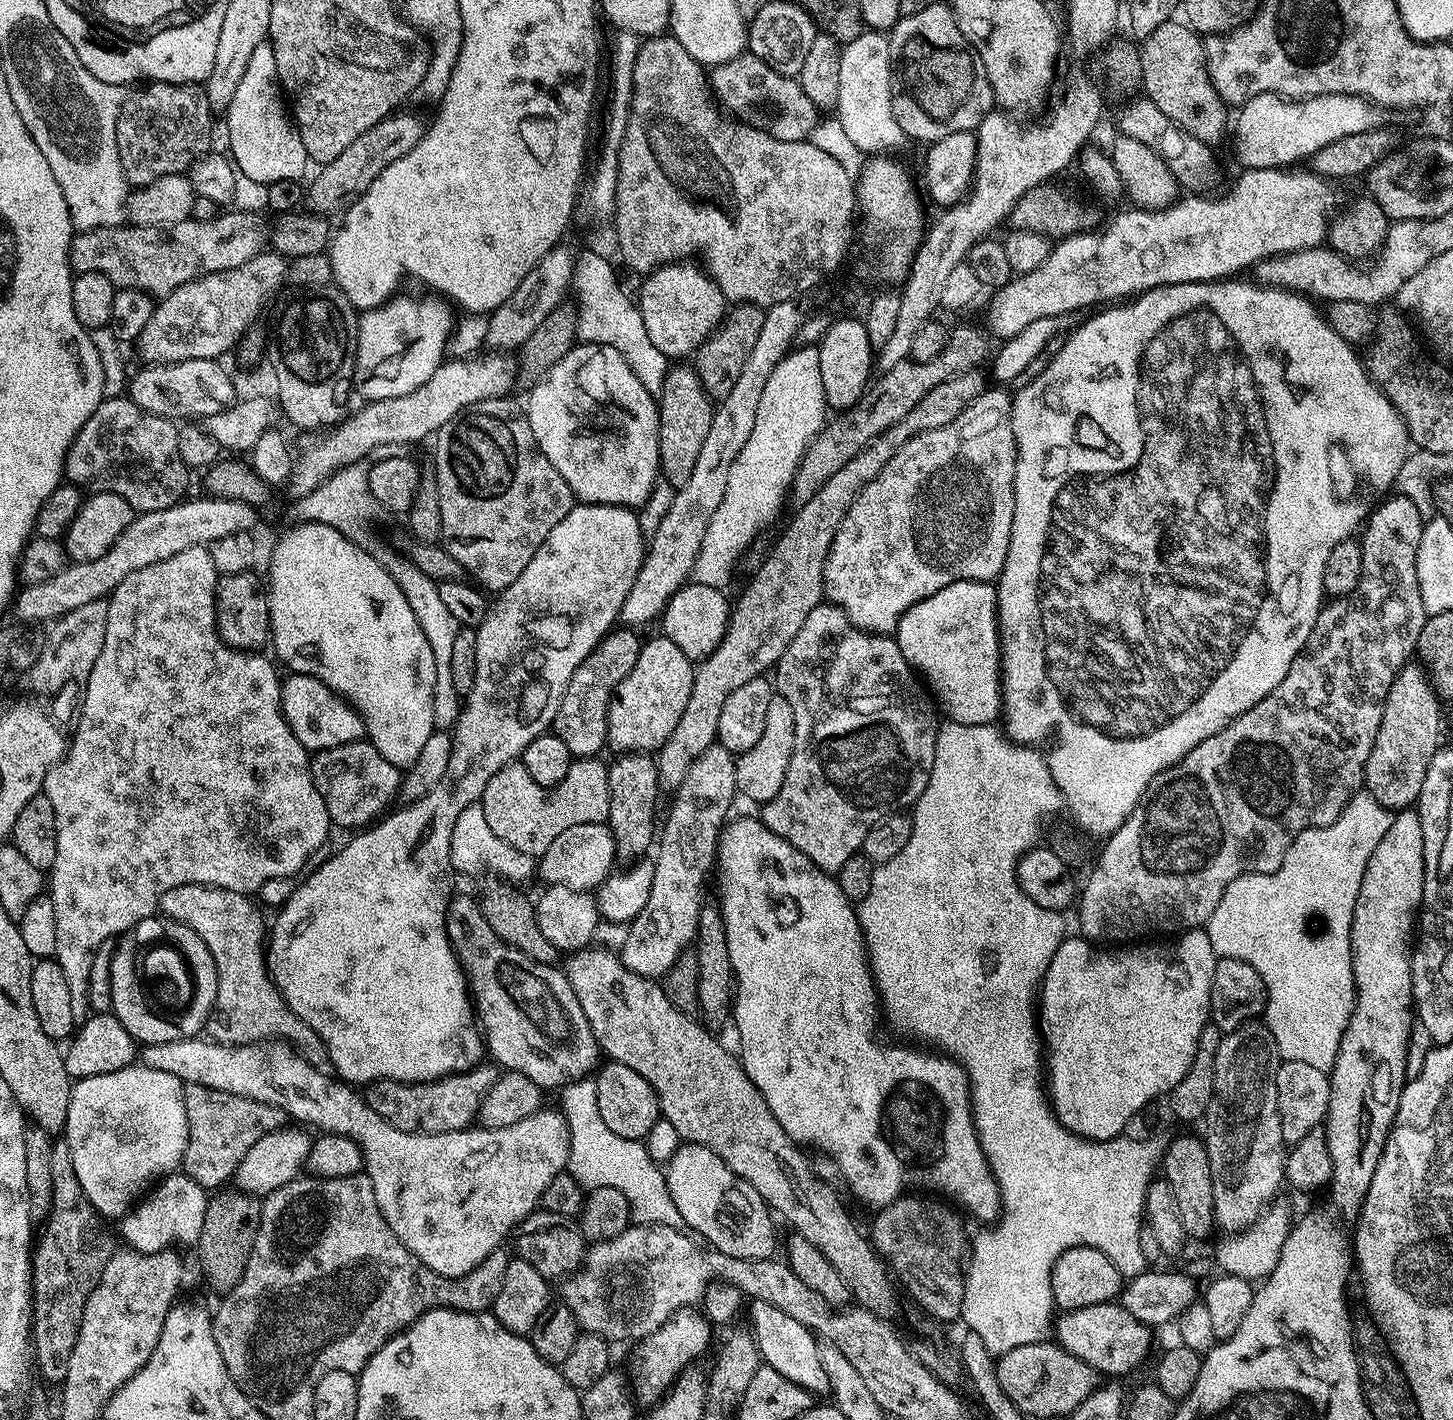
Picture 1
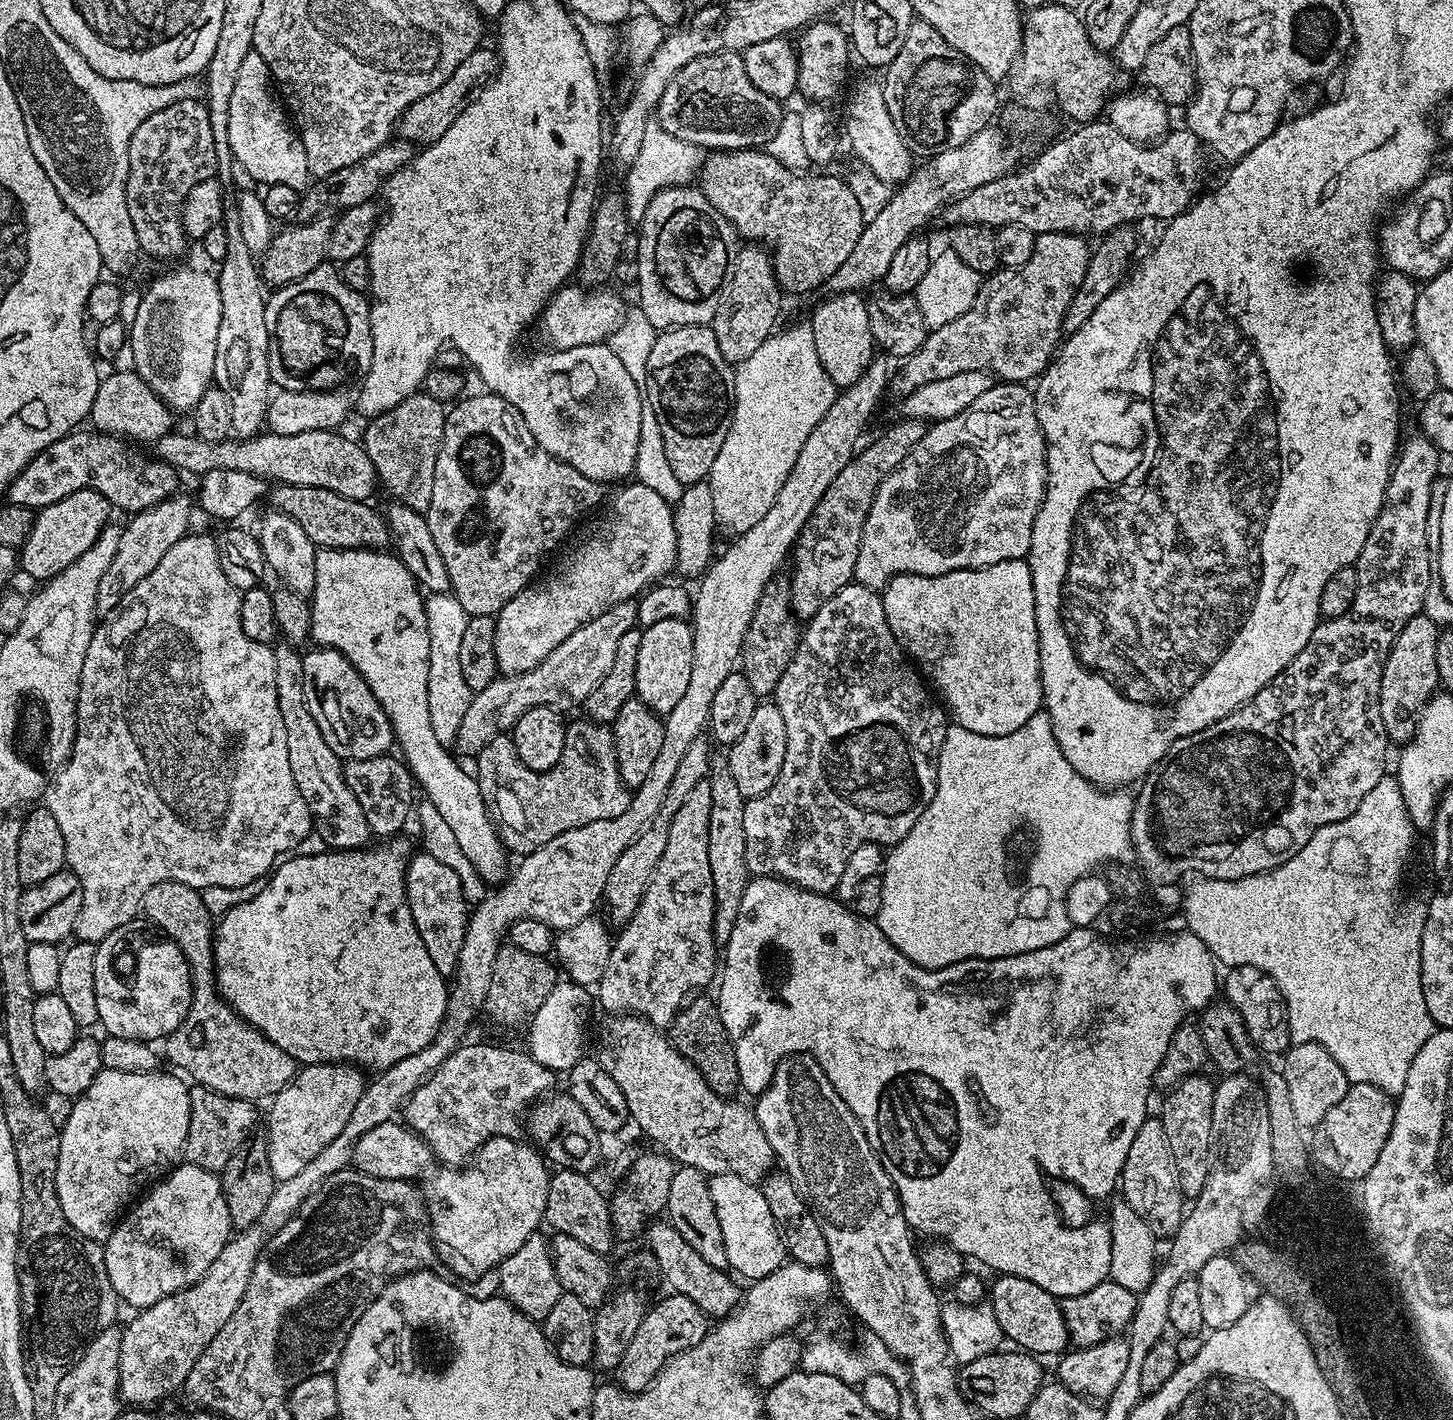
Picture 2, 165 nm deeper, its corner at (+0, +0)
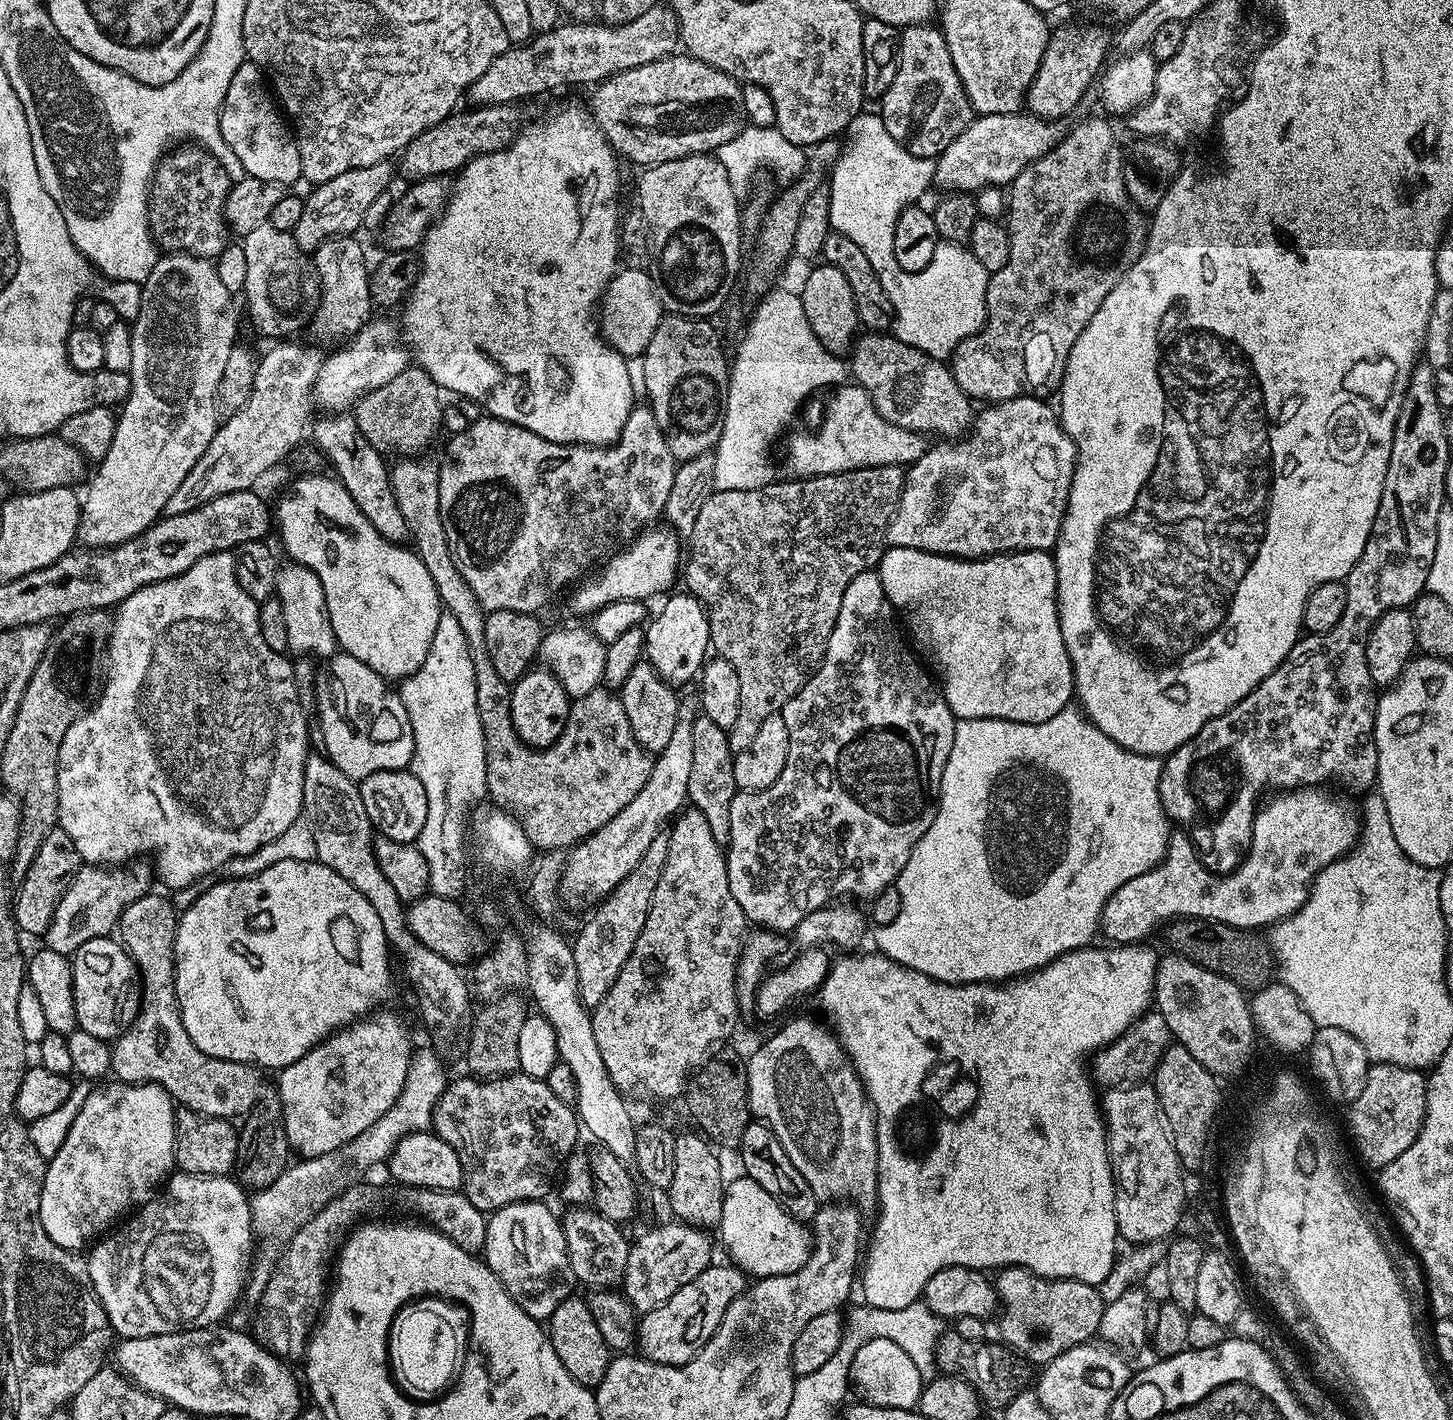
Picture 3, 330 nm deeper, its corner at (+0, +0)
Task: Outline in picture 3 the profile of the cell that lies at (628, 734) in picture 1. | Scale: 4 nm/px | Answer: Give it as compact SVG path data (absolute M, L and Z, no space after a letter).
M691 594L669 595L660 613L649 619L644 633L644 656L667 684L681 686L697 679L710 652L708 613L704 605Z

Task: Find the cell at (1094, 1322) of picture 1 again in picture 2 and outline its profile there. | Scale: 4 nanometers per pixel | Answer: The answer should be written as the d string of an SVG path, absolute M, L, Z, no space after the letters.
M1003 1274L995 1277L996 1281L990 1284L990 1307L994 1318L1000 1326L1001 1333L1013 1340L1017 1349L1035 1354L1037 1357L1045 1358L1051 1352L1063 1353L1069 1347L1070 1337L1068 1326L1064 1322L1064 1310L1061 1301L1055 1296L1051 1296L1042 1286L1030 1282L1026 1278L1017 1276L1006 1276Z

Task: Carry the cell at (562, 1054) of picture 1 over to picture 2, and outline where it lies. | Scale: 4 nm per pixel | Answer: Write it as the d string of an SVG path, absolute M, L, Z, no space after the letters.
M420 850L409 859L404 875L404 892L408 895L410 914L414 918L414 926L418 926L422 946L426 946L426 954L430 954L434 966L438 966L445 978L451 977L460 961L460 951L464 945L464 936L468 933L470 919L470 902L464 896L458 874L438 862L438 858Z

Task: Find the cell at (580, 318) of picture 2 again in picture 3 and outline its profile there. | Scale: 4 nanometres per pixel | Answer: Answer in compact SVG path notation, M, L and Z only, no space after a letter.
M621 267L608 283L608 290L604 293L598 308L598 320L602 325L606 343L621 352L625 358L643 357L646 346L650 346L650 338L654 338L654 330L658 330L661 319L660 299L656 297L656 288L652 285L651 275L644 268Z

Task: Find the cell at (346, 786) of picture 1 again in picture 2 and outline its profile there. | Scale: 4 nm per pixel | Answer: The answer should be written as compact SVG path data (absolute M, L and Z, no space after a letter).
M385 754L350 760L343 765L346 786L354 792L354 798L358 798L358 806L362 806L362 814L366 814L370 830L380 838L395 837L399 833L396 831L407 822L408 811L412 808L412 773L403 759L393 756Z

